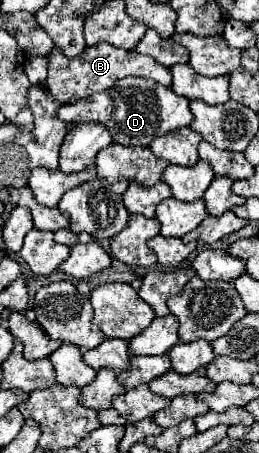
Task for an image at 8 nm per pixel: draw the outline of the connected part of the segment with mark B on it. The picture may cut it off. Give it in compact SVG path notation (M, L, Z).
M95 44L95 46L87 46L83 50L83 54L79 54L73 60L63 58L63 54L57 48L53 48L51 54L49 54L49 74L47 74L47 80L45 80L45 88L51 92L51 96L57 102L73 104L81 98L87 98L89 94L103 92L103 90L111 88L117 80L127 78L127 76L149 78L149 80L159 82L161 86L167 86L167 88L171 86L169 68L163 68L153 58L137 54L135 50L119 50L119 48L109 46L109 44Z

